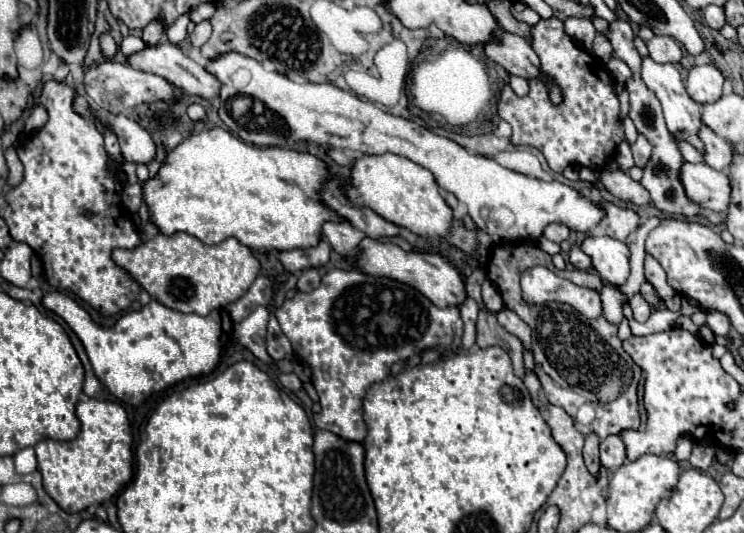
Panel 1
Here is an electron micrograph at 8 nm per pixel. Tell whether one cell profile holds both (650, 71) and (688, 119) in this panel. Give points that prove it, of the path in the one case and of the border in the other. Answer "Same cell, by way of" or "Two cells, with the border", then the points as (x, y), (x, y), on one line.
Same cell, by way of (670, 105)

